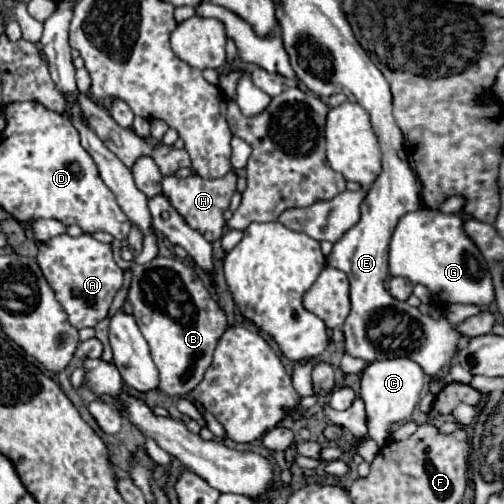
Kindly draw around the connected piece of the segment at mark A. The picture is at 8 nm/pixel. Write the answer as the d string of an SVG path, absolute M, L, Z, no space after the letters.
M60 234L42 242L36 258L46 282L54 290L56 300L60 302L72 326L96 326L102 318L108 316L110 304L124 282L124 272L114 262L110 244L98 242L88 234L82 234L78 238Z

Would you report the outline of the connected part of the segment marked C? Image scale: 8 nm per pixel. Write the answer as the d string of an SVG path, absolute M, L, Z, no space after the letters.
M394 358L394 360L376 360L370 362L360 374L360 398L366 406L366 426L368 438L374 440L380 448L392 440L390 426L396 422L410 420L418 400L422 396L422 388L426 384L426 376L422 368L410 358Z

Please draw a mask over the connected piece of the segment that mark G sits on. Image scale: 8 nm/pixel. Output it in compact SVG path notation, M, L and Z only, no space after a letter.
M422 208L398 222L390 240L390 276L406 276L412 284L424 284L442 304L474 304L482 308L494 300L486 260L466 236L464 220L440 210Z

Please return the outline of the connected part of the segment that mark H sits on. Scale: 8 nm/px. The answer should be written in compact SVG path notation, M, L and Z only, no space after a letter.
M228 172L222 178L216 180L204 180L200 176L188 176L188 178L176 178L166 176L162 180L162 190L174 204L174 208L186 218L186 222L198 230L208 242L220 240L222 226L224 226L224 210L230 206L230 198L236 192L236 172Z

